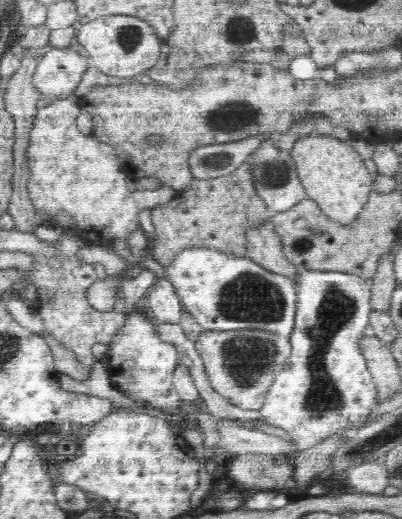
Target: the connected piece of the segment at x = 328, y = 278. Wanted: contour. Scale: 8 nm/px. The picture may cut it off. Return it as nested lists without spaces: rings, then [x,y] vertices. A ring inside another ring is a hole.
[[[307,269],[307,271],[298,271],[297,273],[297,303],[295,313],[295,325],[293,327],[293,333],[290,335],[290,343],[293,351],[289,355],[289,361],[286,361],[286,365],[279,372],[278,376],[275,376],[275,382],[271,385],[271,388],[266,393],[265,401],[263,405],[258,409],[262,419],[273,427],[280,427],[285,429],[289,433],[289,439],[297,444],[297,450],[306,450],[314,445],[317,445],[322,439],[329,437],[329,435],[341,432],[343,437],[347,430],[357,431],[363,426],[366,426],[367,418],[370,417],[370,409],[377,403],[378,392],[376,383],[374,382],[372,372],[368,369],[366,359],[360,350],[360,339],[367,335],[367,329],[369,325],[369,314],[371,313],[371,294],[369,293],[369,282],[366,279],[351,275],[349,273],[343,273],[341,271],[313,271]]]

